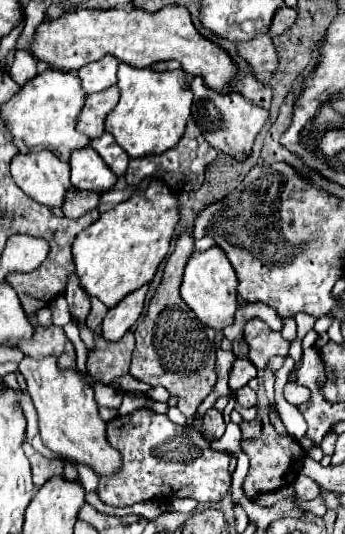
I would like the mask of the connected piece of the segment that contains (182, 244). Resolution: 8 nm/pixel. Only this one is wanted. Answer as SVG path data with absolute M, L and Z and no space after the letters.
M181 235L175 251L167 259L163 281L149 303L145 317L135 327L135 351L131 363L131 375L149 383L163 385L171 395L179 397L181 413L191 419L203 399L213 391L217 375L215 375L215 331L205 327L197 315L189 309L189 305L181 299L179 287L183 283L183 269L193 253L193 237Z

